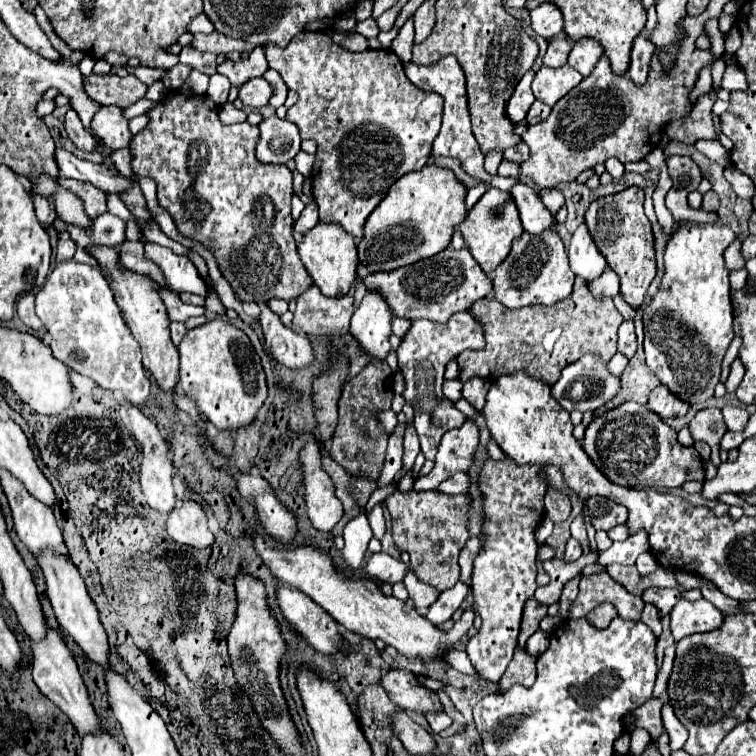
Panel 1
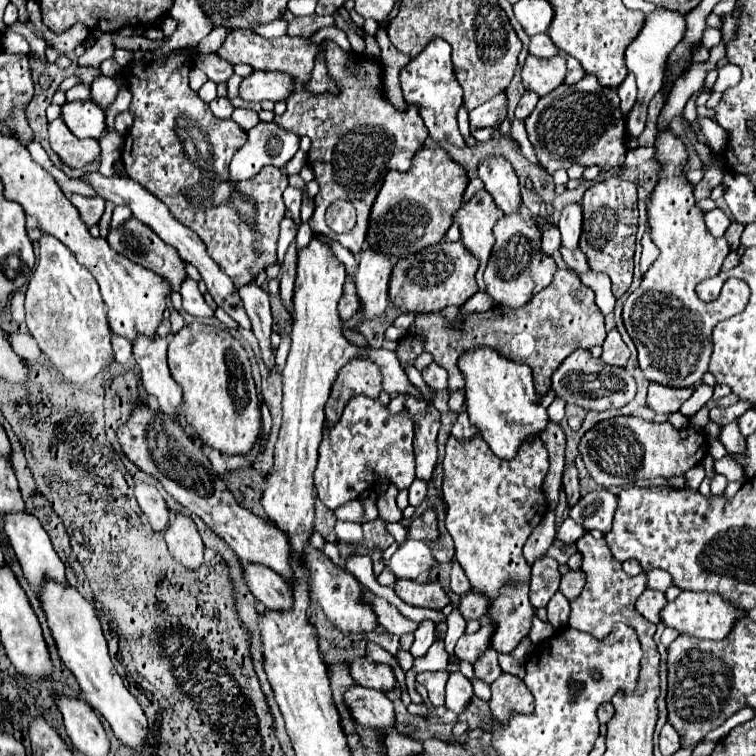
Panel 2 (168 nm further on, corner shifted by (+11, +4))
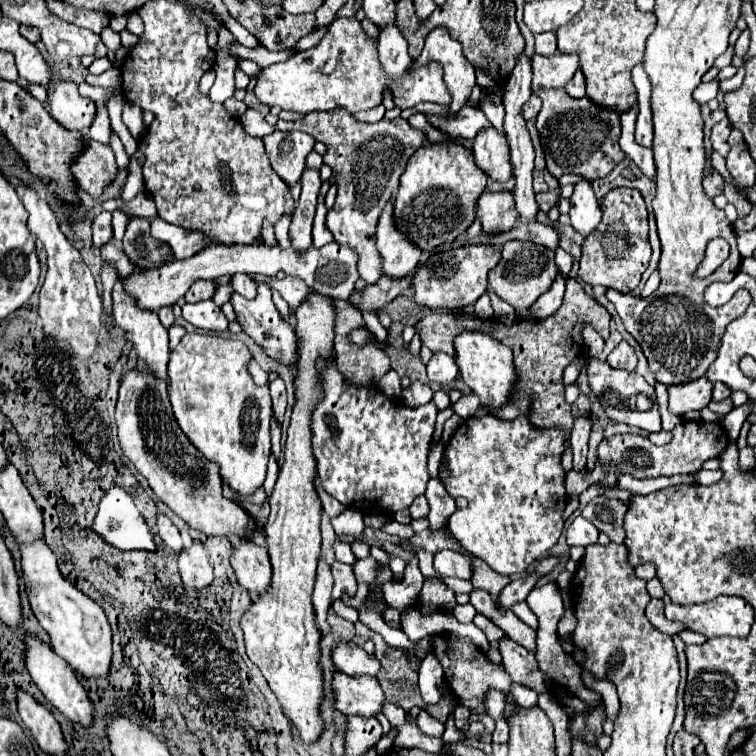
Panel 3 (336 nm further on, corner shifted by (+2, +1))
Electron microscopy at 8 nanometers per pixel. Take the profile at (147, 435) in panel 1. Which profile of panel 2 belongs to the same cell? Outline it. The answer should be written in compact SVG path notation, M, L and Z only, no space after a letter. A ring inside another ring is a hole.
M137 484L135 498L137 498L143 514L149 518L153 530L163 532L169 524L169 510L167 510L161 494L157 492L157 488L151 484Z

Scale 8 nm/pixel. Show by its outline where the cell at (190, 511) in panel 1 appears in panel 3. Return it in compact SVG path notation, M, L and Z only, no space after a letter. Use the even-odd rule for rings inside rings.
M200 541L192 543L188 549L182 549L182 553L178 555L178 569L186 587L204 589L214 579L206 547Z

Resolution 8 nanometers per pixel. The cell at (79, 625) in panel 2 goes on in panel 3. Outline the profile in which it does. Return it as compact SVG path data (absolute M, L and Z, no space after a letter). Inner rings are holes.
M44 541L20 545L20 551L28 599L36 619L50 635L54 653L58 653L76 673L86 679L108 677L112 665L112 629L104 609L60 573L56 557Z

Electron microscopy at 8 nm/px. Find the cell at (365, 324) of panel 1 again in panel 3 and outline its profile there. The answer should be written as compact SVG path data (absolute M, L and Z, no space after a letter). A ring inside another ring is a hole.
M392 201L386 205L376 231L376 245L382 255L382 273L390 279L408 277L420 263L422 251L396 231L392 221Z

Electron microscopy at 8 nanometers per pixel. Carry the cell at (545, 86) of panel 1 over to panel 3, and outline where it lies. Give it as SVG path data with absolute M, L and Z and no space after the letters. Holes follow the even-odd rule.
M554 53L550 57L534 55L532 59L532 89L564 89L578 71L578 55Z

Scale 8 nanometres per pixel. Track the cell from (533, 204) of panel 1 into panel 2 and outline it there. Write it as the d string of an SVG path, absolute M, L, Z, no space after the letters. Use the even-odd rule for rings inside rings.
M489 156L479 164L479 178L485 182L485 190L493 196L495 204L503 212L513 212L521 204L519 180L513 166L503 156Z

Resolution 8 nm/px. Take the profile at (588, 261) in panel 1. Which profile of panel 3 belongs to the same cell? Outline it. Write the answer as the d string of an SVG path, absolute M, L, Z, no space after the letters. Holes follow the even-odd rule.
M580 181L576 183L576 189L570 197L570 223L572 227L582 235L588 237L600 223L602 219L602 211L600 211L600 203L592 193L590 181Z

